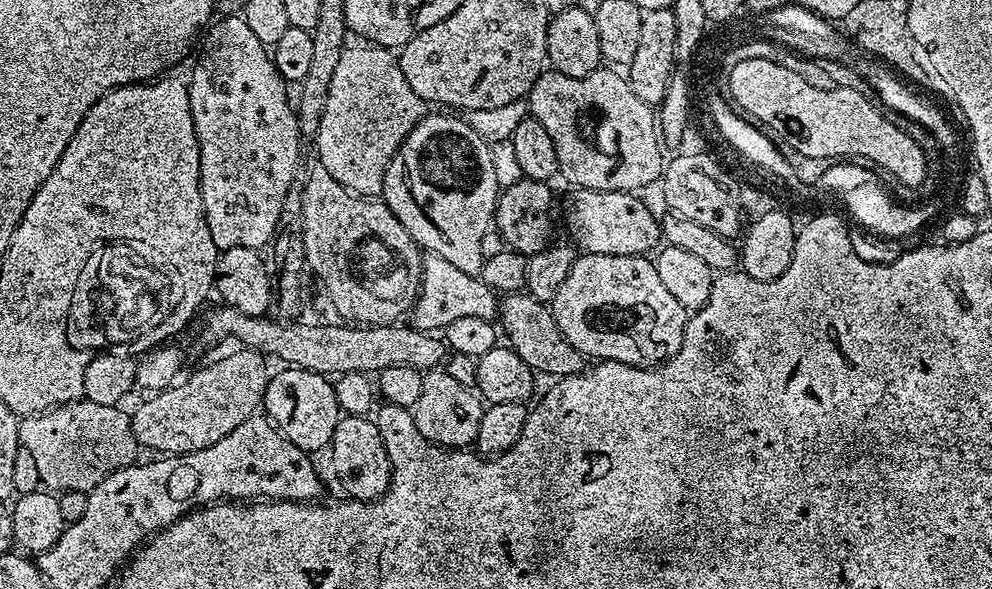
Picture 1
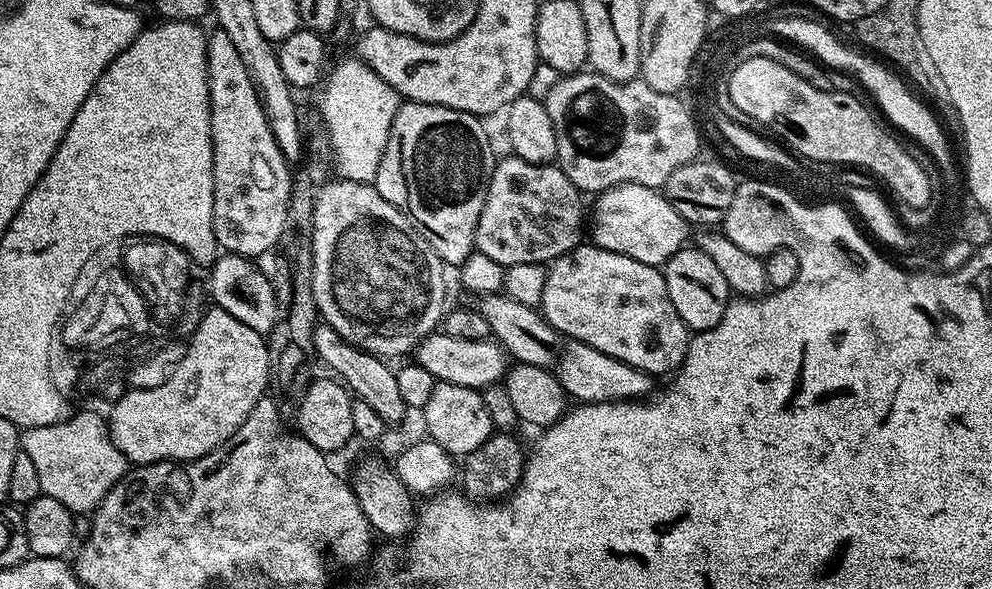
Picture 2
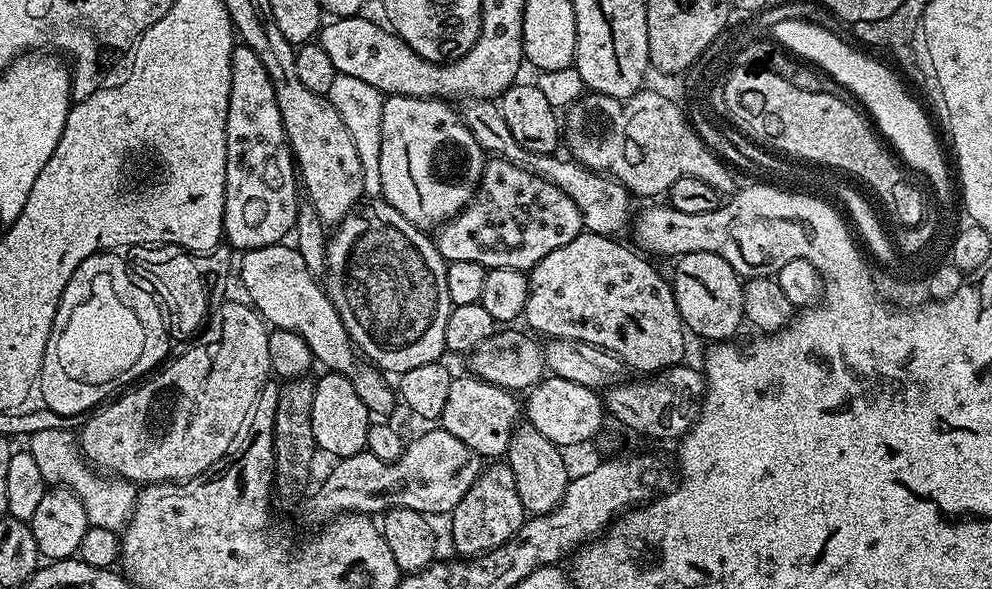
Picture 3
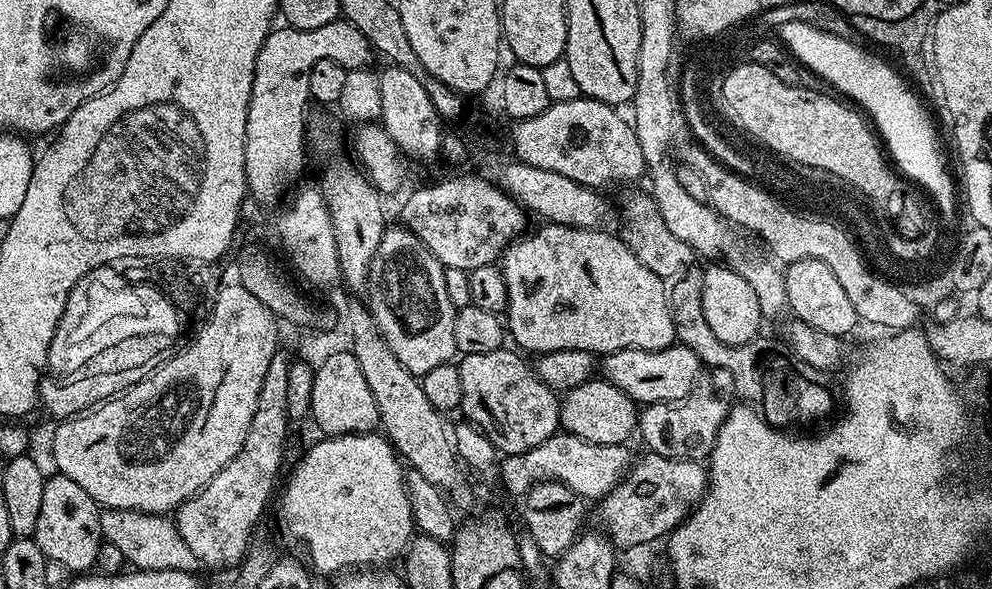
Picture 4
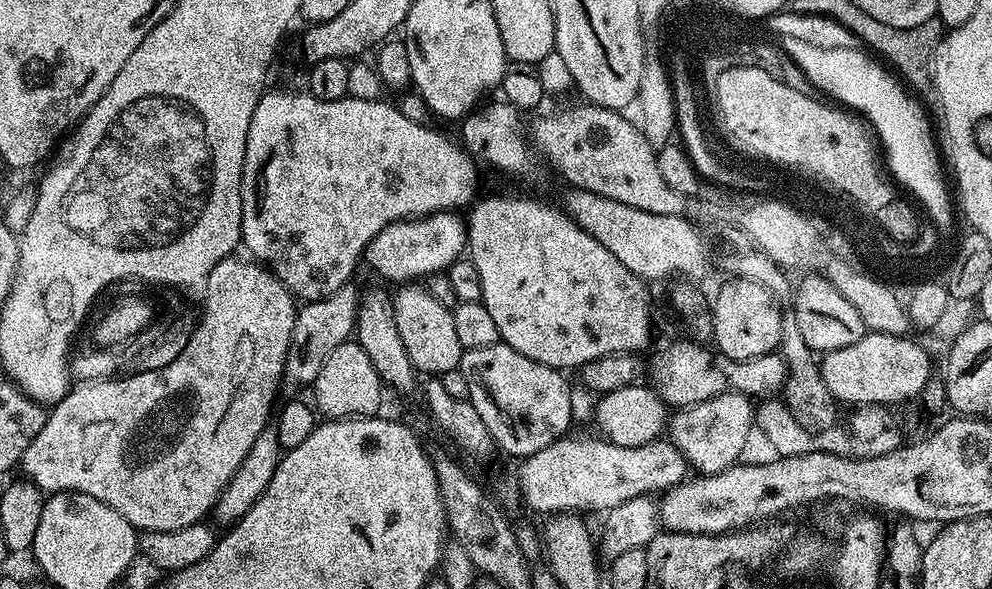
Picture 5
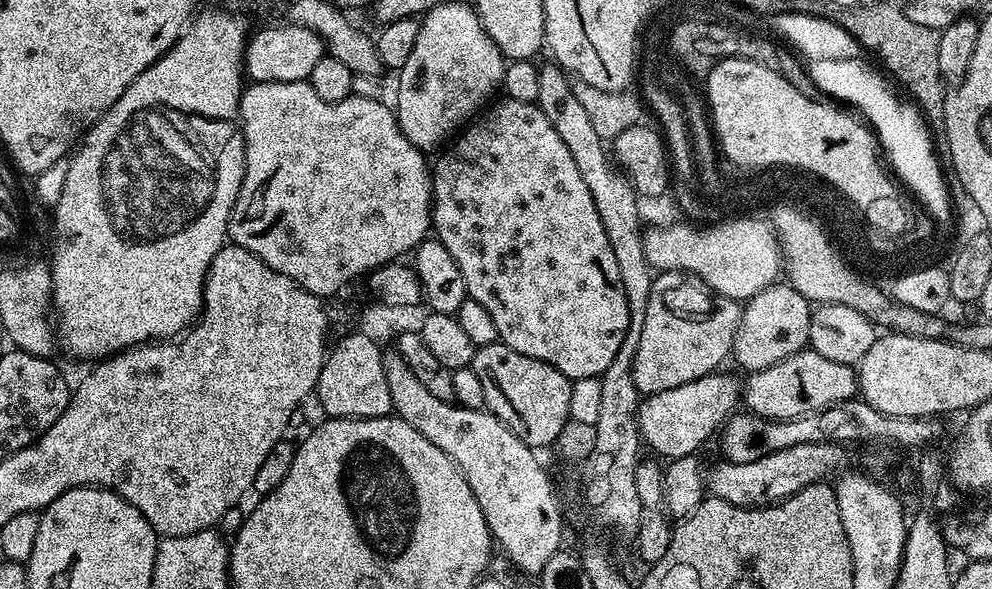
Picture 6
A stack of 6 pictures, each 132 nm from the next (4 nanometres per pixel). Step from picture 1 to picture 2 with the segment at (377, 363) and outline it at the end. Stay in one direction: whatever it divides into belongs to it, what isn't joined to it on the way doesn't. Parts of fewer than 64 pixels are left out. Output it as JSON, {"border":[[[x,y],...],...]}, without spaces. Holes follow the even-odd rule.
{"border":[[[436,330],[426,337],[414,351],[414,362],[422,366],[436,381],[441,384],[466,386],[483,390],[492,384],[499,384],[508,375],[510,357],[504,345],[495,339],[467,340],[466,338],[450,338],[443,330]]]}

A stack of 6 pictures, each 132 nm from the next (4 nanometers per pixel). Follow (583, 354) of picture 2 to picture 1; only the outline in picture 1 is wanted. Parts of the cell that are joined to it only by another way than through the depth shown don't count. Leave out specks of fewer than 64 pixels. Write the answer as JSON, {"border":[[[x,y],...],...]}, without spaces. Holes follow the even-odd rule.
{"border":[[[527,291],[507,293],[499,301],[498,324],[503,335],[504,332],[508,335],[507,343],[518,354],[518,358],[522,358],[522,362],[532,368],[533,373],[545,372],[546,375],[552,376],[551,378],[559,378],[584,371],[586,357],[574,350],[570,342],[566,342],[562,330],[558,330],[558,322],[552,316],[551,307],[538,302],[528,295]]]}

